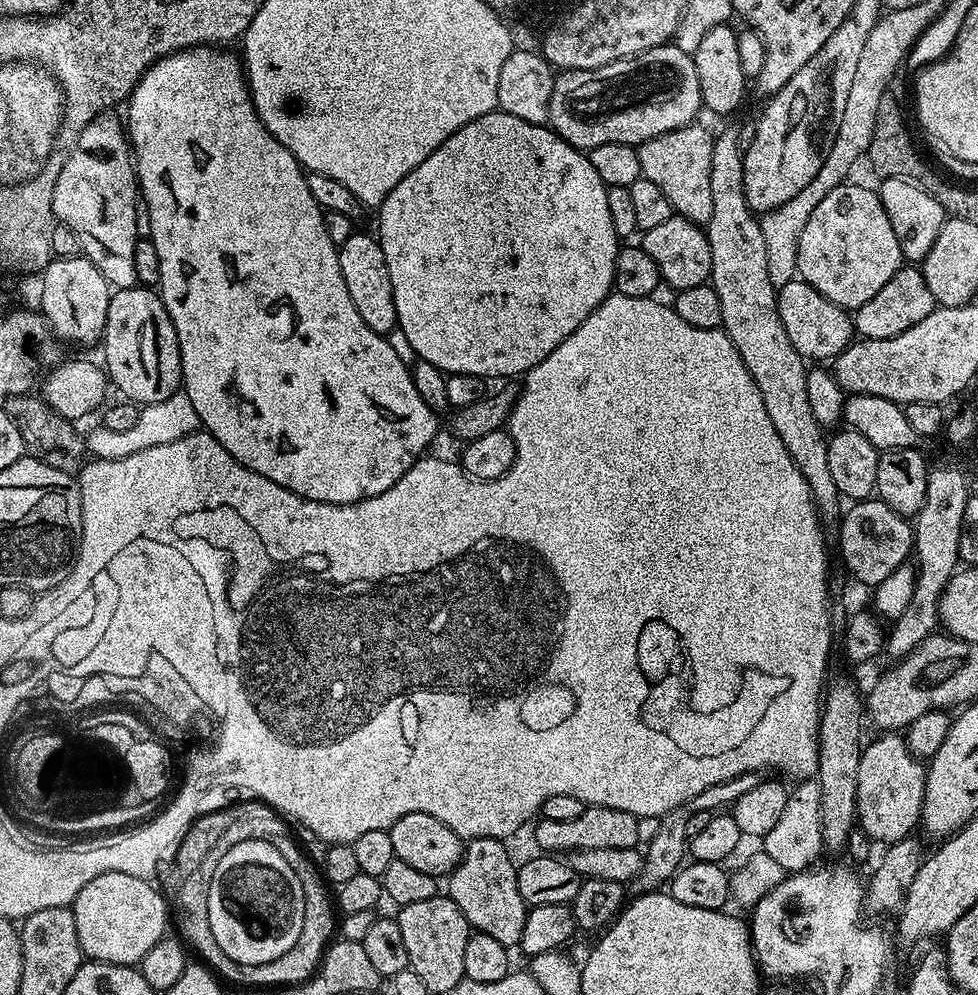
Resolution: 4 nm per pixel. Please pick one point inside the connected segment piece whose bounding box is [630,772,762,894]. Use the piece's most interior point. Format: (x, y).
(663, 858)

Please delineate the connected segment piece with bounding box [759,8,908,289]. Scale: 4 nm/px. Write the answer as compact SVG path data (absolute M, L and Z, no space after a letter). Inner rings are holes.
M904 9L885 11L879 22L870 30L870 38L866 38L866 46L862 46L862 55L854 73L854 82L850 86L850 95L846 97L846 110L842 110L842 118L834 128L831 137L832 149L823 157L818 174L790 202L782 202L774 210L763 213L759 217L762 226L762 238L766 242L766 270L772 275L772 285L779 289L786 282L797 279L798 242L802 238L802 230L806 222L810 222L810 214L818 207L818 202L830 194L839 184L845 183L852 172L859 156L867 153L870 142L874 138L874 126L878 122L878 102L889 91L888 83L896 72L896 67L903 65L908 55L904 53Z

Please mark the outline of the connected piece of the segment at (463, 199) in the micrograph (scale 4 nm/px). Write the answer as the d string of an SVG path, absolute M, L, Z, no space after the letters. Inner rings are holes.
M499 110L486 114L466 126L462 126L426 162L418 162L394 190L386 194L381 202L380 232L378 239L382 246L382 254L386 254L386 270L390 270L390 286L394 286L394 310L396 323L406 334L415 355L419 359L438 366L445 374L474 374L491 378L491 376L523 377L542 358L546 358L613 291L616 282L616 253L618 237L614 230L614 222L610 222L610 205L606 202L608 185L598 178L594 166L590 166L587 155L581 149L570 146L552 131L551 127L542 124L522 122L522 118L514 118L514 114L506 114Z

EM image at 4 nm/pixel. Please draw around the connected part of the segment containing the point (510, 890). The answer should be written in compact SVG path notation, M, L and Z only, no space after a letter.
M478 838L467 841L460 865L447 877L446 894L462 910L469 925L490 938L498 938L502 946L515 949L520 943L522 926L526 926L529 905L518 894L517 865L505 845L494 838Z

